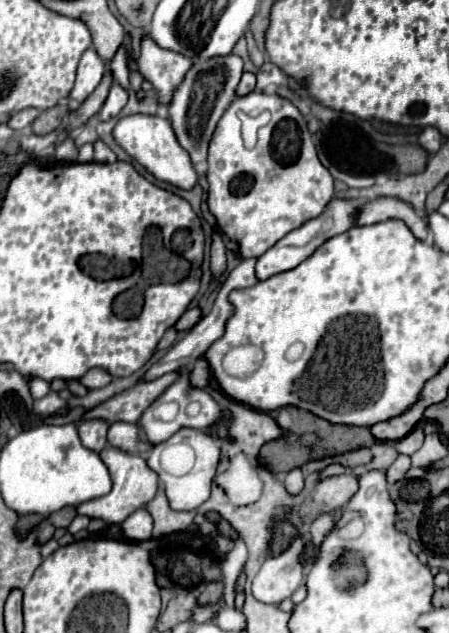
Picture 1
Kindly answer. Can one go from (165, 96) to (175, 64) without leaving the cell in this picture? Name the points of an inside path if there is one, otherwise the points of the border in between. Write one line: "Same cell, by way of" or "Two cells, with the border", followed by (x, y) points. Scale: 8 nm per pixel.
Same cell, by way of (164, 79)

